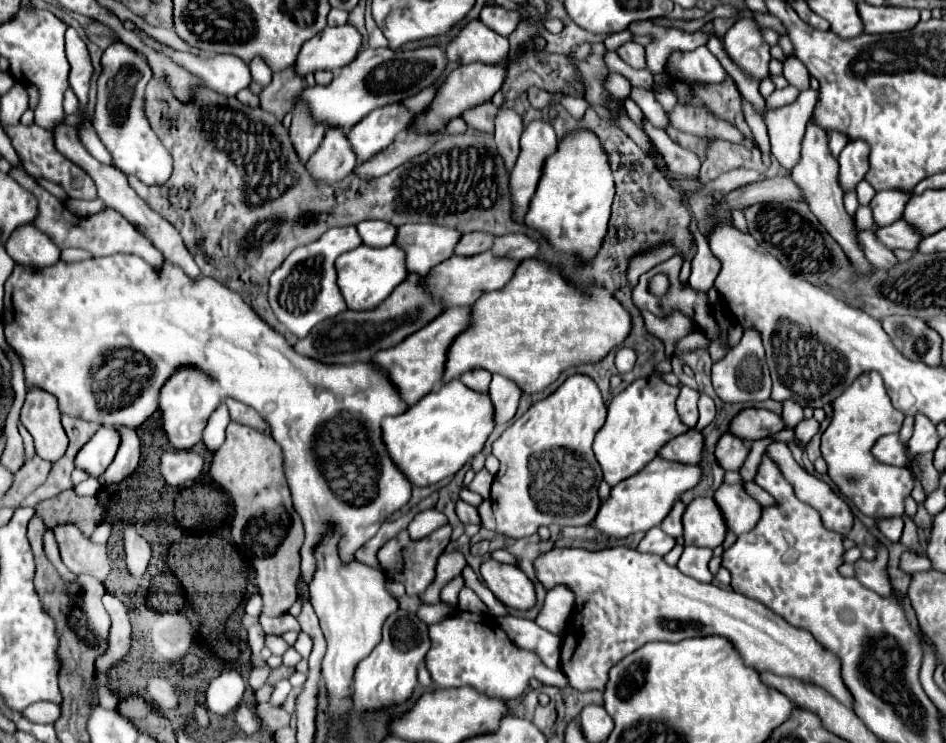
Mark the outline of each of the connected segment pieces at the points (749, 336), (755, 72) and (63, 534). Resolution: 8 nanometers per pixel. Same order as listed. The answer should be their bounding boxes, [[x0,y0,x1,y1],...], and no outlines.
[[713,328,771,402],[723,18,769,80],[53,524,111,582]]

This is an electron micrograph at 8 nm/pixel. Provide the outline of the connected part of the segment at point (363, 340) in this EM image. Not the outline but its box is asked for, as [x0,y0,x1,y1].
[293,274,443,364]

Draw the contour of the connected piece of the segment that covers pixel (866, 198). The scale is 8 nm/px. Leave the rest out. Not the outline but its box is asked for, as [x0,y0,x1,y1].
[855,179,876,205]

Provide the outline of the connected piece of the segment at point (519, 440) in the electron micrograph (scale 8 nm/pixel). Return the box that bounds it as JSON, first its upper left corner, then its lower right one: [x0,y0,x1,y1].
[491,374,607,538]

